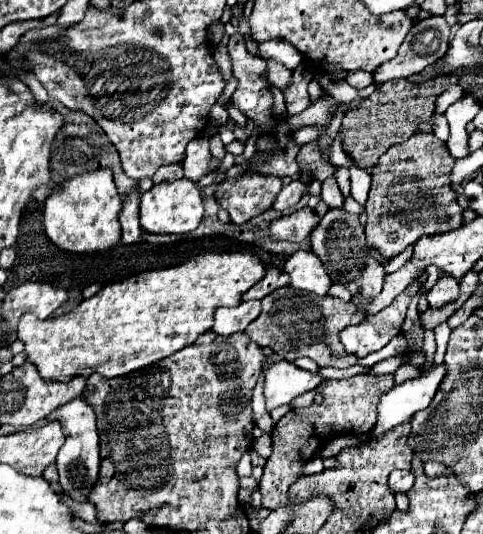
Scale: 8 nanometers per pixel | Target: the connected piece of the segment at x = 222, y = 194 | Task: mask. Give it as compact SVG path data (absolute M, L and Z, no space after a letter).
M238 173L218 183L214 197L228 211L232 223L244 225L252 217L268 211L282 189L282 179L262 173Z

